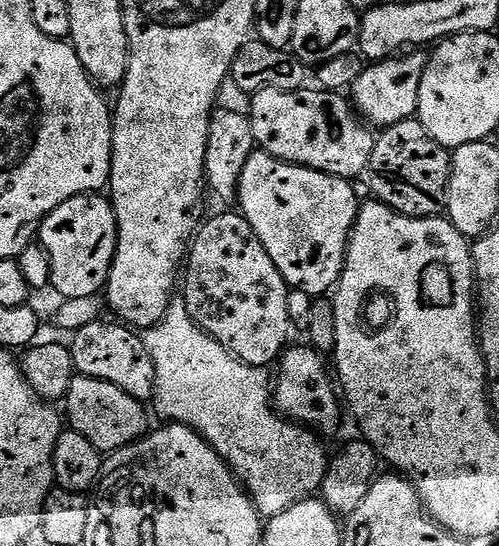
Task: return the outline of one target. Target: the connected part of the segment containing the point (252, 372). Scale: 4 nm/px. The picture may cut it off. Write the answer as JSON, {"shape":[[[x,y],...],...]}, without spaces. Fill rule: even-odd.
{"shape":[[[181,300],[172,301],[167,314],[151,329],[141,334],[149,356],[153,356],[155,369],[155,396],[153,407],[171,424],[188,426],[196,430],[225,460],[235,473],[235,479],[247,492],[264,519],[281,516],[285,508],[318,495],[323,489],[329,453],[323,447],[324,439],[316,431],[280,416],[273,405],[273,378],[262,366],[250,366],[233,357],[213,336],[209,336],[189,316]]]}

